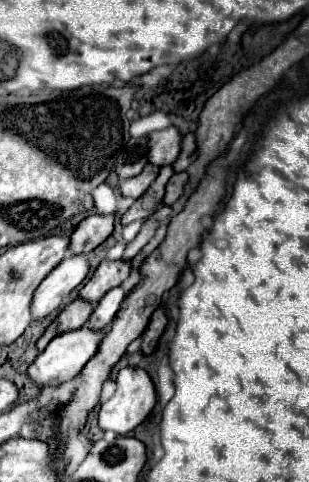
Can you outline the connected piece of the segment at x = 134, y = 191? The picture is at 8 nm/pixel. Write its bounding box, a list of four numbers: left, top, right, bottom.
[118,164,158,198]

